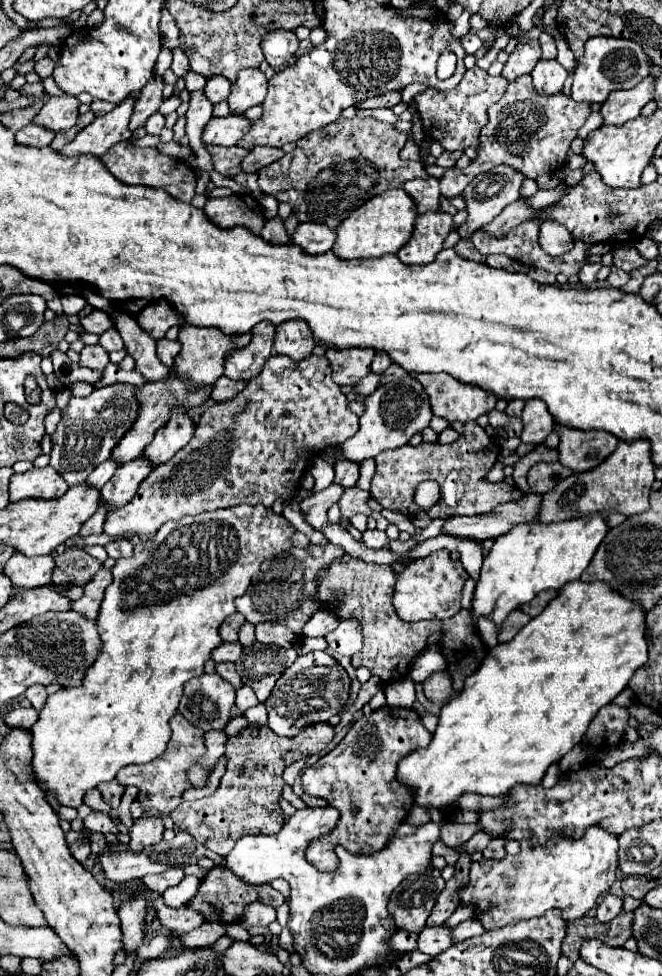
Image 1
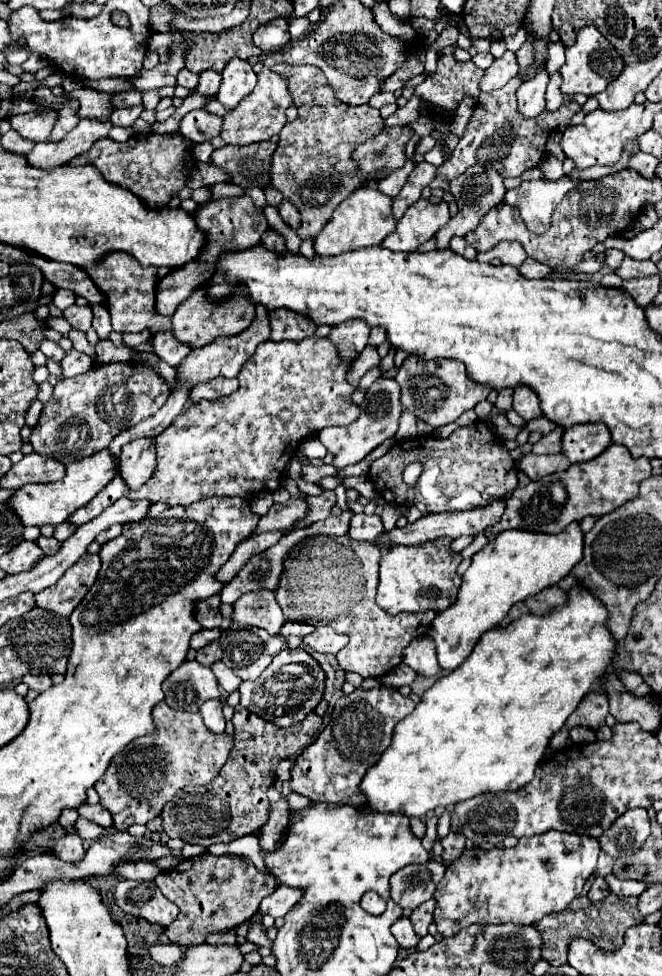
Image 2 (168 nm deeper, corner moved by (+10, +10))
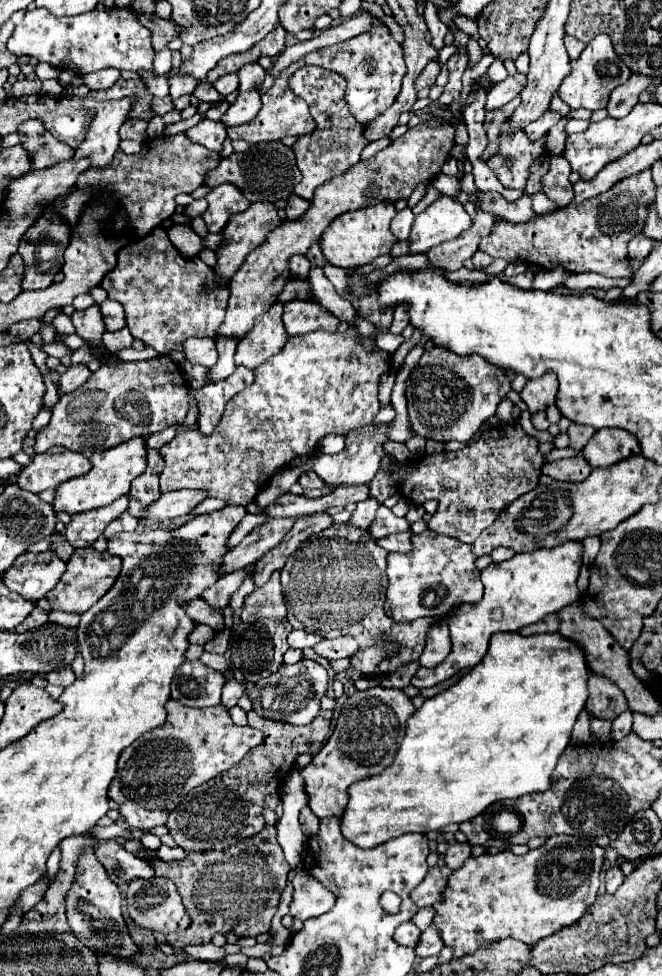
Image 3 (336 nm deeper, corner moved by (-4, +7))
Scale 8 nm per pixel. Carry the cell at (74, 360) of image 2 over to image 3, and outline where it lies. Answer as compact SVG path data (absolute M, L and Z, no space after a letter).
M69 366L65 374L61 374L59 382L57 382L57 392L59 394L67 394L71 390L77 390L79 386L83 386L83 382L87 382L87 378L91 376L87 366Z

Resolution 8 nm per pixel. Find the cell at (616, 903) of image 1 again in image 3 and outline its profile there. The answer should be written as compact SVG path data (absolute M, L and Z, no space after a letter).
M613 866L613 868L609 868L607 872L605 872L605 882L607 882L607 892L609 894L613 894L619 886L621 886L621 882L623 882L623 872L621 872L621 868L619 866Z

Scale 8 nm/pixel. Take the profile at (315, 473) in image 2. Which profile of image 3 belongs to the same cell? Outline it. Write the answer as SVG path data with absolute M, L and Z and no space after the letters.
M303 472L303 474L299 476L299 484L301 484L303 488L323 488L323 482L321 482L319 476L313 474L313 472Z

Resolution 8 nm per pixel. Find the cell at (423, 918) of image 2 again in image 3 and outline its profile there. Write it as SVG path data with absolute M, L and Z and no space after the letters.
M429 926L427 930L423 930L421 938L419 938L419 946L415 948L415 954L421 956L421 958L427 958L427 956L437 956L443 948L443 942L439 938L439 932Z

